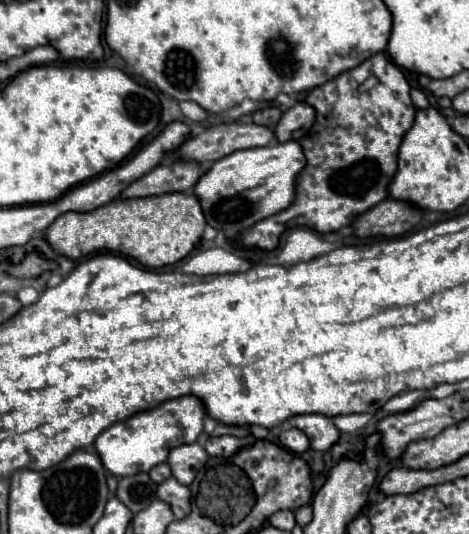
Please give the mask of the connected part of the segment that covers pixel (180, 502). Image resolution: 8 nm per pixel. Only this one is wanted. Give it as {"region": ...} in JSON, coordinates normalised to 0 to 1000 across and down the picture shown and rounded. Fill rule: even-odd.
{"region":[[[358,893],[337,908],[333,931],[358,942],[375,968],[397,968],[397,961],[405,961],[405,916],[371,901],[371,893]]]}

